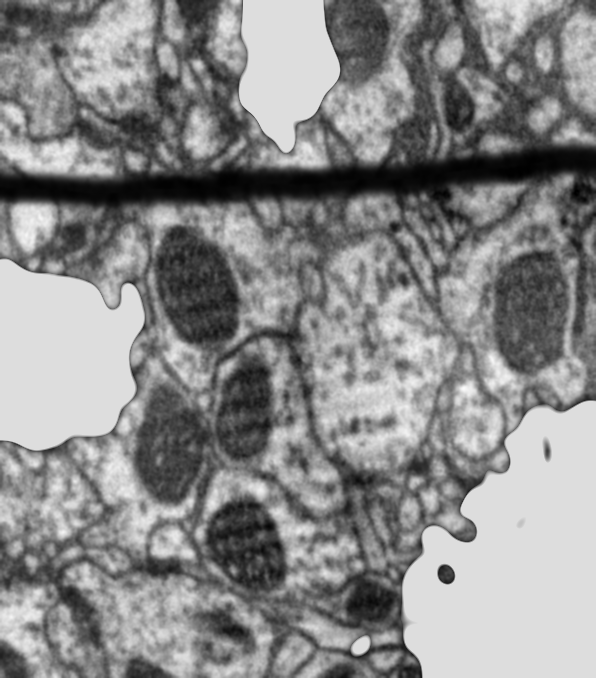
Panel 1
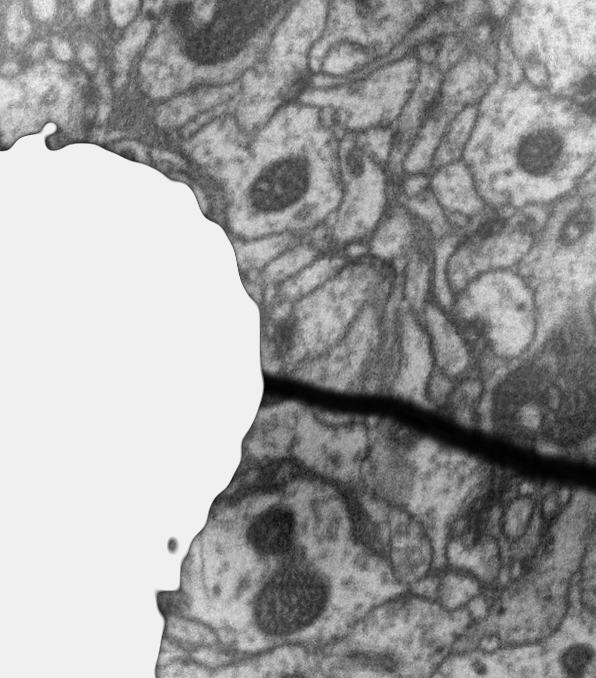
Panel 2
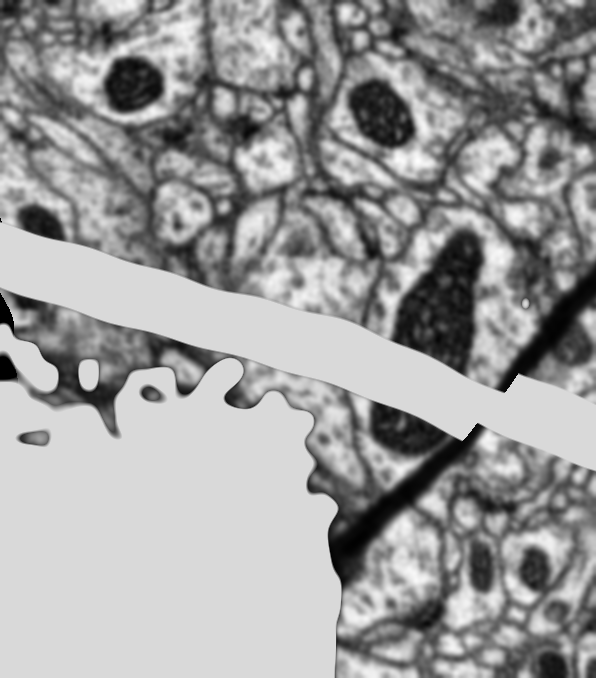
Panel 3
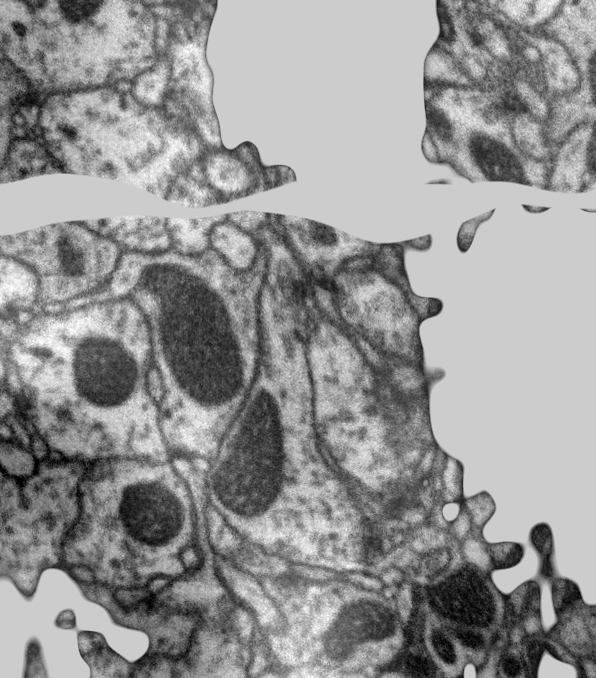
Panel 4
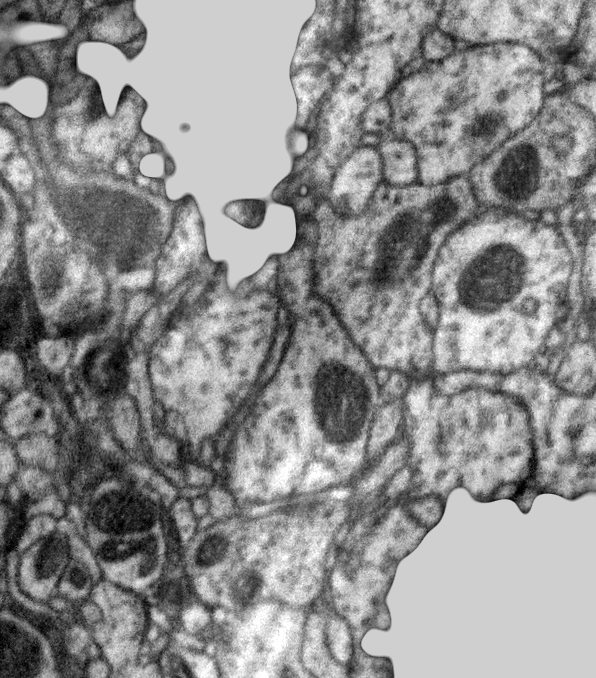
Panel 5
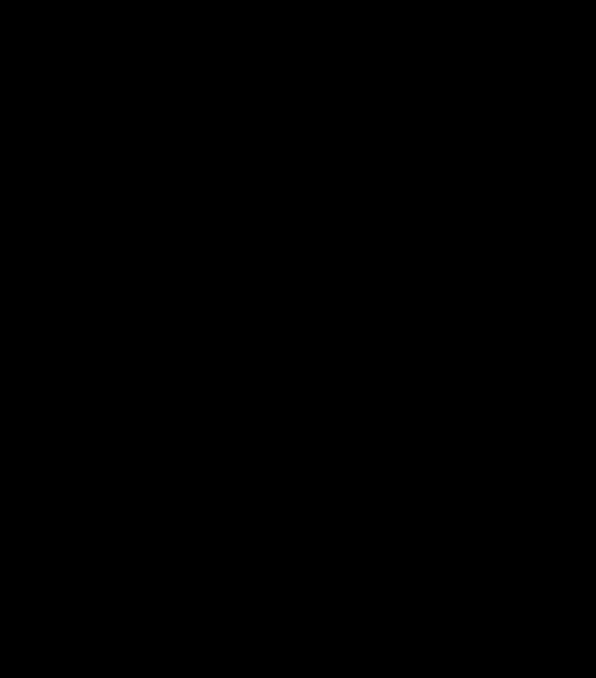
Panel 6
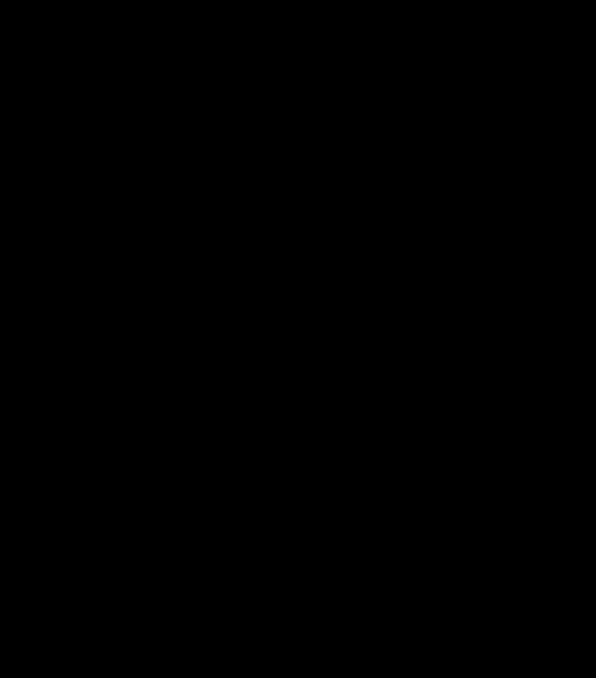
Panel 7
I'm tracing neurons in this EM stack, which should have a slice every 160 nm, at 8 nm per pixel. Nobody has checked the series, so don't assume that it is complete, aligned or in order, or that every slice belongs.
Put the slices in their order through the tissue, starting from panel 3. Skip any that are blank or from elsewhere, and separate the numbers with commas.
3, 2, 1, 4, 5

